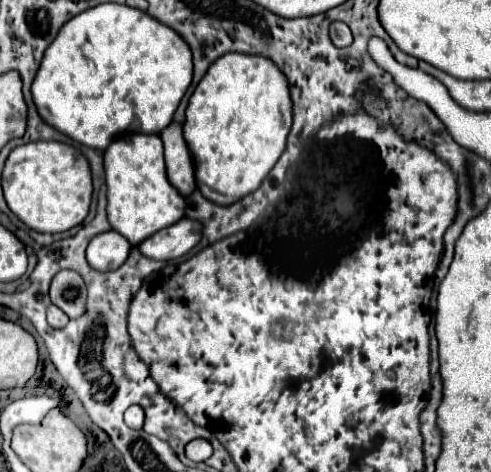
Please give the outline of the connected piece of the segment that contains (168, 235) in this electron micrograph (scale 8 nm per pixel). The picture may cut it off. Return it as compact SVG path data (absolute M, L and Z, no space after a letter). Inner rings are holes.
M180 219L172 227L166 227L152 237L144 239L138 249L144 257L156 261L170 261L186 255L200 241L200 225L192 219Z

